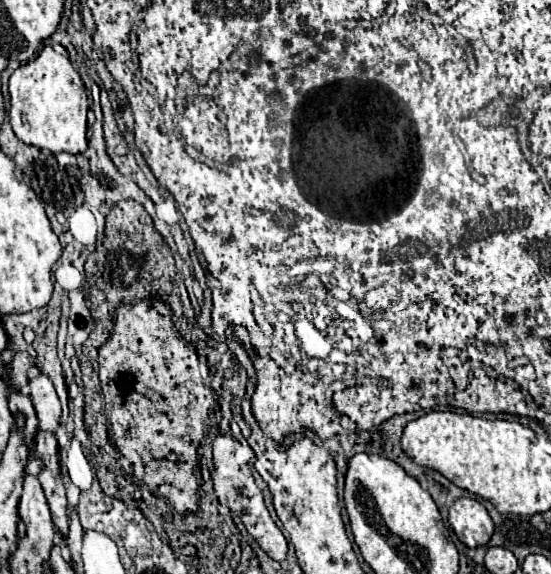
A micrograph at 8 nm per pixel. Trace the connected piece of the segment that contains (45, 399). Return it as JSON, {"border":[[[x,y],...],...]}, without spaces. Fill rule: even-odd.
{"border":[[[38,373],[30,379],[30,399],[36,409],[40,429],[56,431],[60,423],[60,399],[54,391],[52,381],[46,375]]]}

